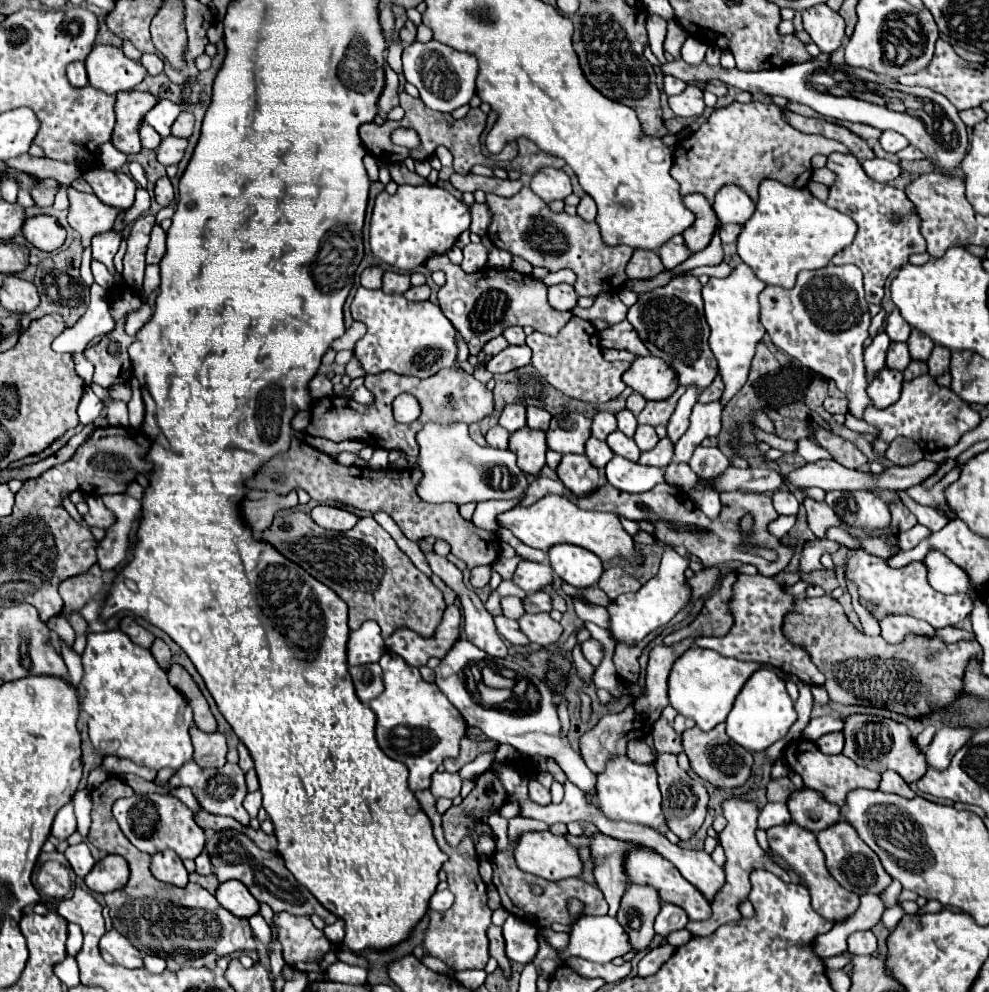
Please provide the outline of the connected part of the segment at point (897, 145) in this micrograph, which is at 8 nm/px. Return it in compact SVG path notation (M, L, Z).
M884 131L880 137L880 145L888 153L898 153L900 149L904 149L908 145L908 141L906 141L906 137L902 137L896 131Z

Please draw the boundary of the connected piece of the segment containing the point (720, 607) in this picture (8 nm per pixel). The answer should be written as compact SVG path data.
M726 573L726 577L720 581L720 591L714 597L706 599L700 615L688 627L682 627L666 635L664 645L674 645L688 637L694 637L694 639L696 637L724 637L732 625L732 617L730 617L730 611L726 609L726 601L730 599L730 587L734 581L736 581L736 575Z

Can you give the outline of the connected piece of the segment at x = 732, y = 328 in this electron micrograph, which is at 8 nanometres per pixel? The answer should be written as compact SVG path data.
M740 263L732 269L732 273L724 279L710 279L704 287L702 287L702 297L704 297L704 311L706 311L706 321L710 325L710 349L714 353L714 357L718 359L718 367L724 379L724 395L720 397L720 401L726 405L726 401L730 401L740 387L746 383L748 379L748 369L750 369L750 361L754 357L754 349L756 345L762 341L764 337L764 327L760 323L760 307L758 307L758 293L766 287L766 283L762 283L754 271Z

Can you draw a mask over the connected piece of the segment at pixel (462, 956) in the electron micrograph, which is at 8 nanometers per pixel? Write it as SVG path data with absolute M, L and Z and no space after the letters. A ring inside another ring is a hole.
M418 791L416 799L424 813L430 817L434 827L434 837L438 841L438 847L448 855L448 861L442 865L442 869L448 875L448 889L454 893L454 905L444 913L430 913L430 923L424 933L424 951L440 961L444 961L454 971L466 971L466 969L484 969L488 963L488 937L486 929L490 927L490 915L492 911L486 905L486 883L482 881L478 873L478 855L474 849L474 841L466 837L458 847L450 847L444 841L444 833L440 827L440 813L434 805L434 795L426 791Z

